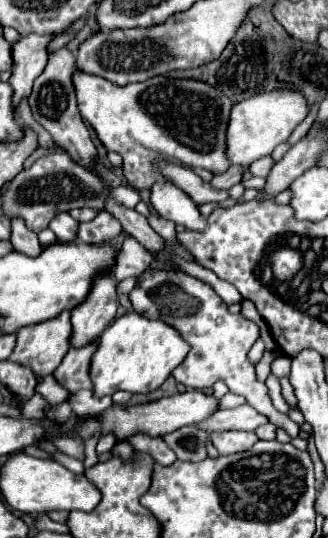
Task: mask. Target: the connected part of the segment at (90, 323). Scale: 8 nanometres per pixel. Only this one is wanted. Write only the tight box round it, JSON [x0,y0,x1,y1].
[70,272,118,348]

